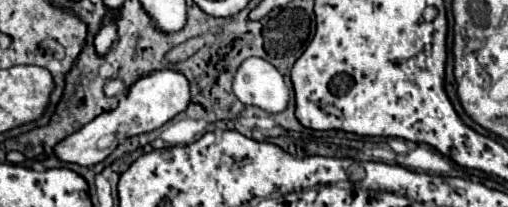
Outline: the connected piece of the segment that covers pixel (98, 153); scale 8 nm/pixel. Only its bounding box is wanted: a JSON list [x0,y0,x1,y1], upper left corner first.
[53,70,189,166]

